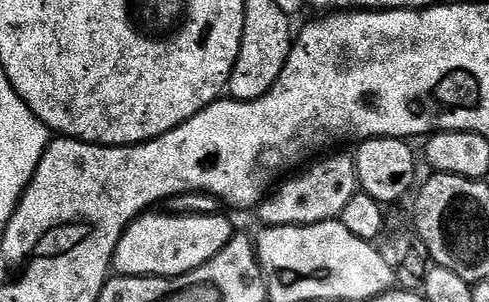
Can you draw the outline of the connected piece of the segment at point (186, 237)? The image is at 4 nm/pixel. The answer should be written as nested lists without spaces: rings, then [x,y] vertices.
[[[150,210],[126,227],[114,251],[112,268],[119,276],[183,276],[204,266],[236,234],[226,214],[217,216],[177,216],[169,210]]]

